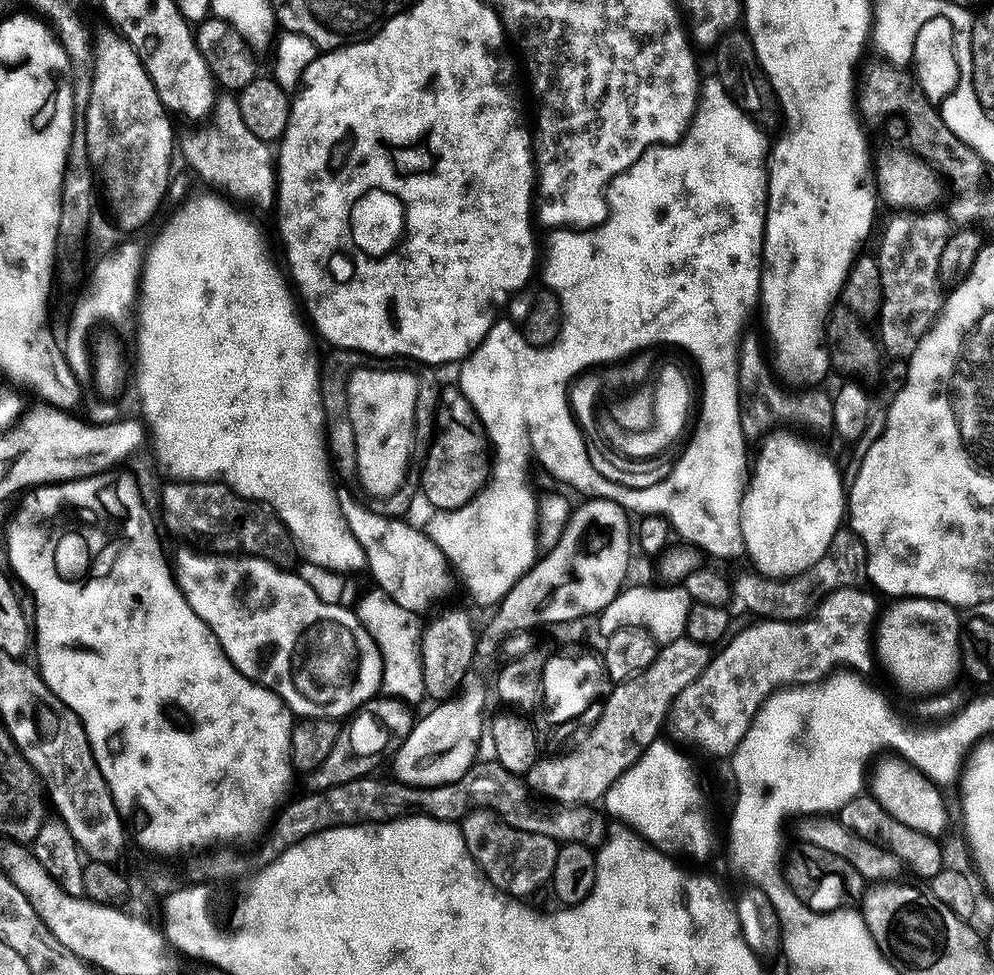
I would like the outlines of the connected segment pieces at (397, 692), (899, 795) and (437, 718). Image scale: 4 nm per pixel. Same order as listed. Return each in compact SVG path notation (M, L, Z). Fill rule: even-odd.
M373 587L371 591L359 597L354 611L364 629L370 634L370 638L374 638L380 651L384 667L383 691L389 697L401 698L414 706L418 700L425 699L426 696L420 661L421 617L406 610L406 606L398 606L398 602L394 602L394 598L390 598L390 594L386 594L381 588Z
M898 756L886 757L879 757L871 767L868 776L869 793L888 814L896 818L898 822L902 822L903 825L924 832L927 836L942 835L948 822L948 812L940 794L941 789L908 761Z
M475 674L463 677L462 687L451 698L437 703L424 717L417 719L407 737L399 741L400 749L392 760L391 775L401 784L411 784L414 788L429 788L430 786L442 786L453 784L455 780L461 780L477 763L476 751L480 748L480 735L485 735L486 720L480 715L484 712L484 684Z

